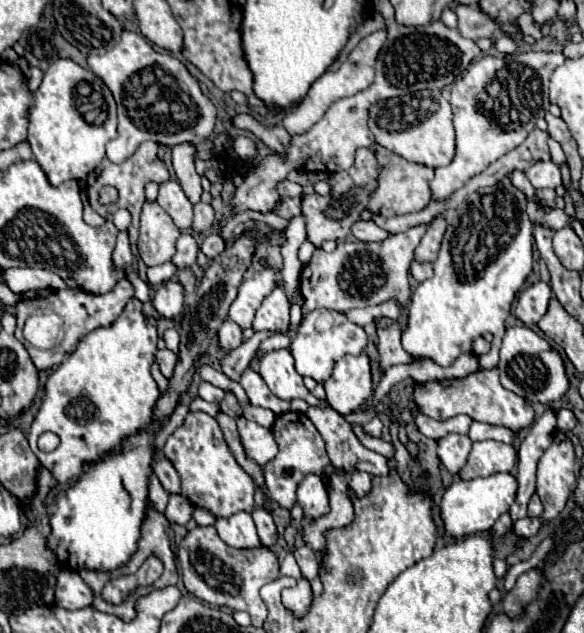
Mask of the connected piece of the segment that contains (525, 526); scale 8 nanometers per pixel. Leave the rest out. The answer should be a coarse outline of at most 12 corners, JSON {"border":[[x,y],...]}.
{"border":[[521,518],[513,524],[513,532],[531,538],[539,532],[539,518]]}

